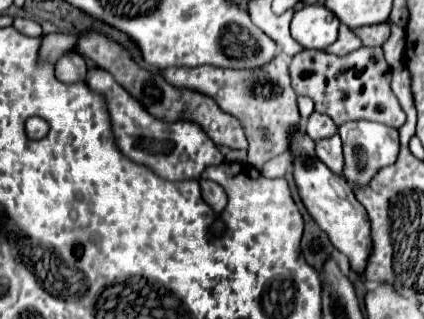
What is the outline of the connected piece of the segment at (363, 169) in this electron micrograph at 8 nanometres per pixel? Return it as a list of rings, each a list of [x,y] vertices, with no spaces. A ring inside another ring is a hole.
[[[367,120],[347,122],[347,124],[339,126],[339,134],[343,140],[343,156],[345,156],[343,178],[353,188],[367,186],[371,182],[371,176],[375,176],[375,172],[379,172],[379,168],[385,168],[387,164],[395,164],[395,160],[399,156],[399,134],[395,128],[389,128],[385,124],[367,122]]]

